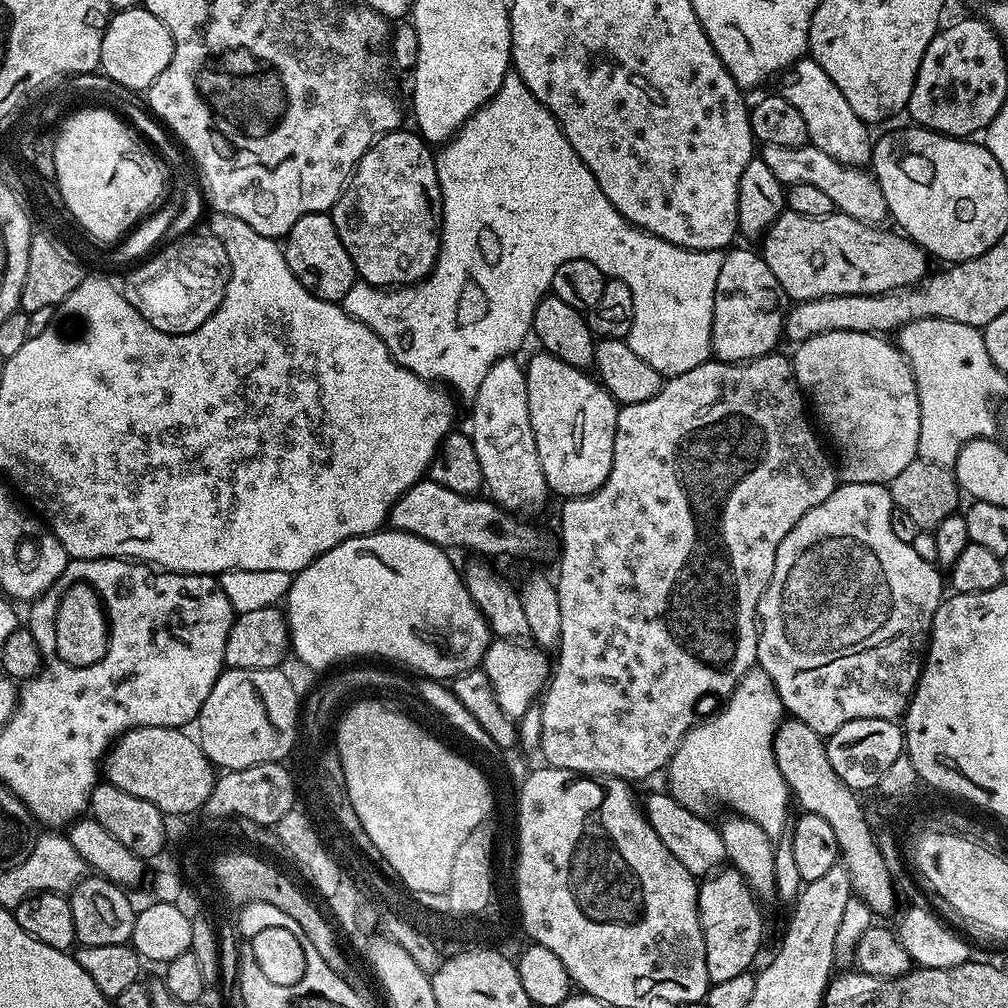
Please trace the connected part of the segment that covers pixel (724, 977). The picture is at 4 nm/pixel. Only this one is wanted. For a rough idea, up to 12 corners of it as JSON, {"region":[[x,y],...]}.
{"region":[[731,866],[699,885],[706,974],[753,967],[761,901]]}

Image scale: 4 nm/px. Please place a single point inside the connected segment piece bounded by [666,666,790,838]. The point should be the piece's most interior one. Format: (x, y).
(727, 758)

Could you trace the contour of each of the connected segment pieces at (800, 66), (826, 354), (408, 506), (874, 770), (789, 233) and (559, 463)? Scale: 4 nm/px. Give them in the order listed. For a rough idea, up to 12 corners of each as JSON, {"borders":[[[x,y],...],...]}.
{"borders":[[[816,60],[779,77],[812,145],[843,164],[871,161],[874,136]],[[871,332],[791,353],[845,484],[887,485],[919,450],[908,360]],[[422,479],[389,525],[443,548],[546,558],[538,529],[491,499]],[[888,719],[846,722],[825,741],[838,778],[875,789],[903,755]],[[785,210],[764,233],[796,302],[919,284],[928,253],[899,231]],[[540,350],[525,382],[542,473],[597,492],[620,408],[599,379]]]}

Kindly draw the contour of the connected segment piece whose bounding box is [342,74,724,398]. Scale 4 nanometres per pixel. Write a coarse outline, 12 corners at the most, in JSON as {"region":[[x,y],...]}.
{"region":[[508,75],[435,153],[440,253],[344,311],[466,398],[562,262],[630,286],[661,376],[709,359],[724,252],[614,210]]}

